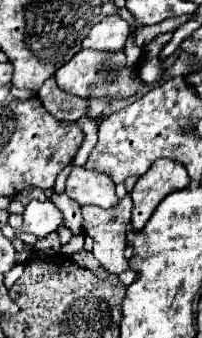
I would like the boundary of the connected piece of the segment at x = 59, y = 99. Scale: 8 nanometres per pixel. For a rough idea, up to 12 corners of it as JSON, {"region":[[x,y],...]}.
{"region":[[54,79],[38,91],[44,109],[58,121],[88,115],[82,97],[62,91]]}

